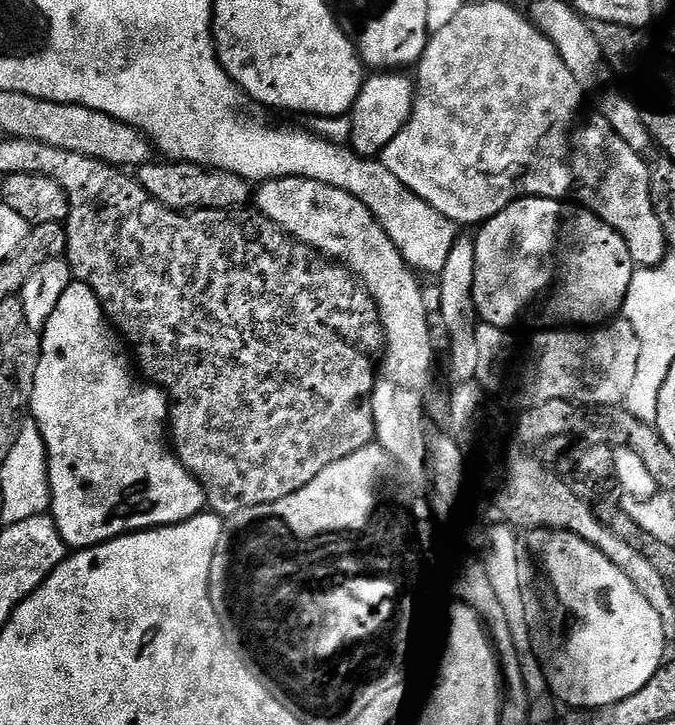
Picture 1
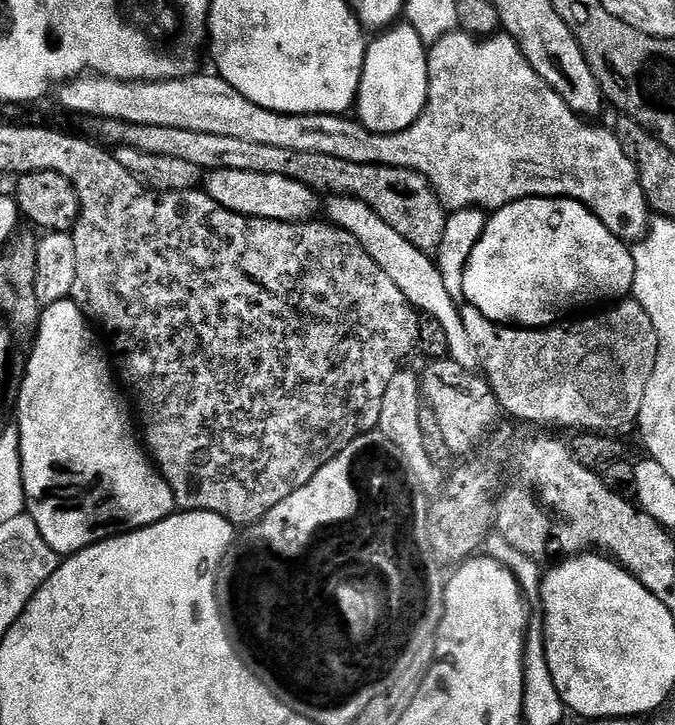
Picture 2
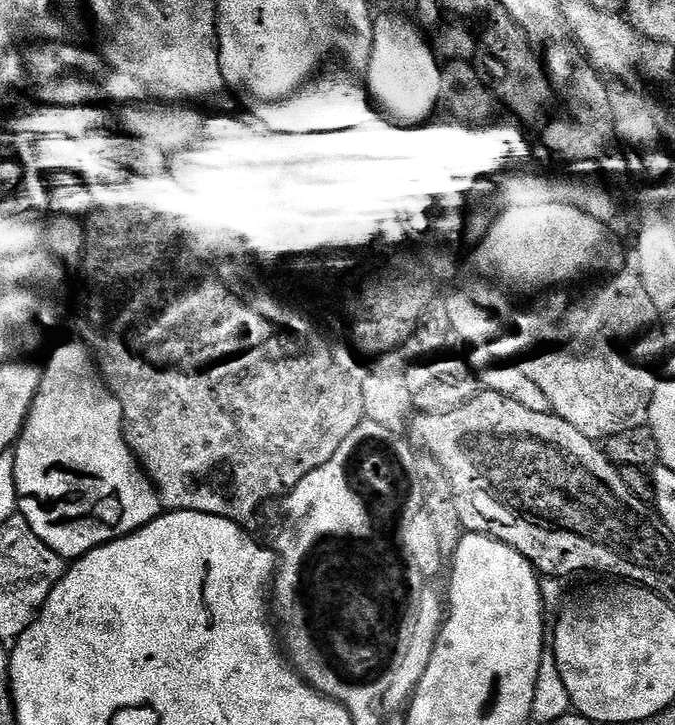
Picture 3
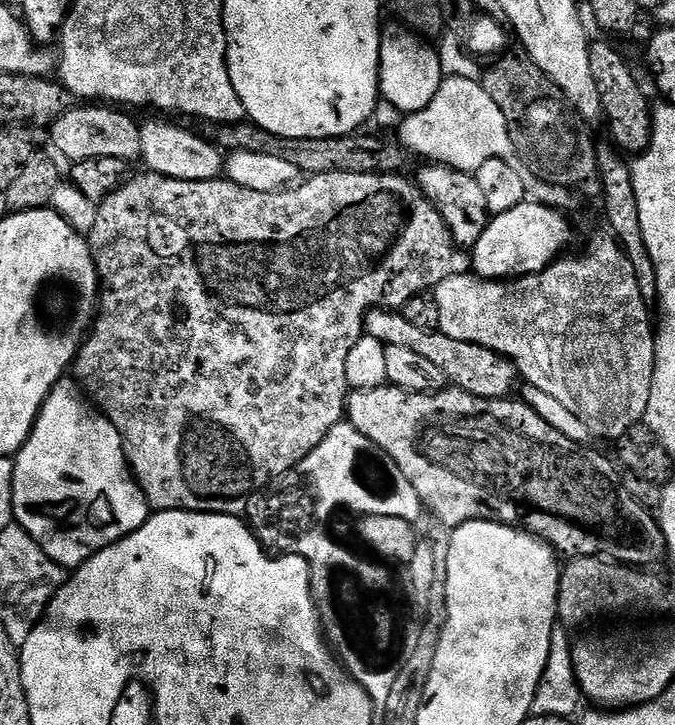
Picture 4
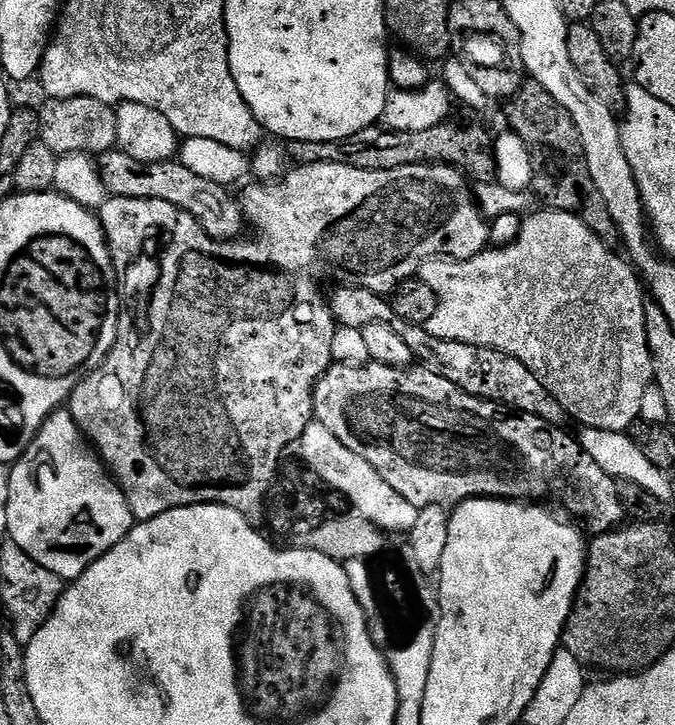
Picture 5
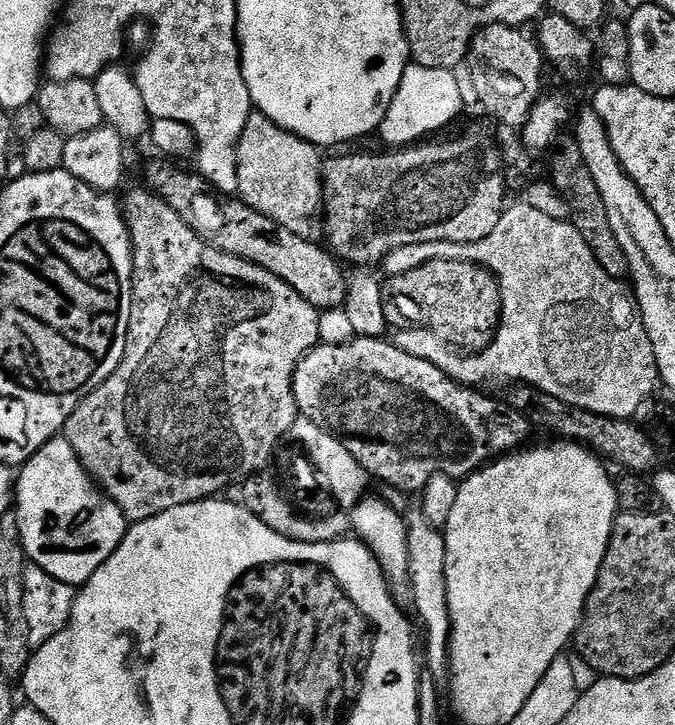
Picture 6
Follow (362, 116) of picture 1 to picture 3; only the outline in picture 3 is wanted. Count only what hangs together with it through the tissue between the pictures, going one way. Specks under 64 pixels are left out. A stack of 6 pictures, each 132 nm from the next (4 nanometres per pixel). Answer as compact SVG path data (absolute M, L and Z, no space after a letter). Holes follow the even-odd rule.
M396 12L377 15L372 21L372 53L368 59L366 87L375 107L398 125L421 125L432 120L443 88L441 61L429 37L413 21L412 24Z

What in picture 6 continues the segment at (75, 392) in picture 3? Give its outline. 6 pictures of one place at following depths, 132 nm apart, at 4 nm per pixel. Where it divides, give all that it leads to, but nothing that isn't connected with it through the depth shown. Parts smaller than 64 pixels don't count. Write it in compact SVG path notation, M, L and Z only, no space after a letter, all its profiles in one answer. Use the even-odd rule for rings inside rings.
M63 438L48 440L19 469L14 511L25 557L58 582L73 586L82 586L92 577L118 550L130 527L122 510L97 487Z

